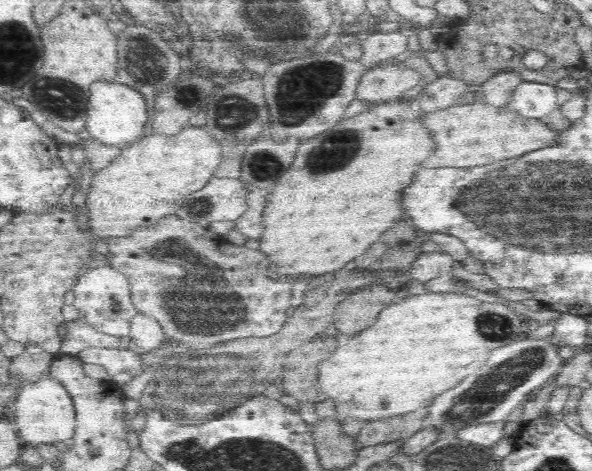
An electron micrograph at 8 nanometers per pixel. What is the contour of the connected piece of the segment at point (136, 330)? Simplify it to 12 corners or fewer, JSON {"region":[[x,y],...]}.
{"region":[[144,313],[133,317],[128,337],[147,352],[167,339],[160,323]]}

